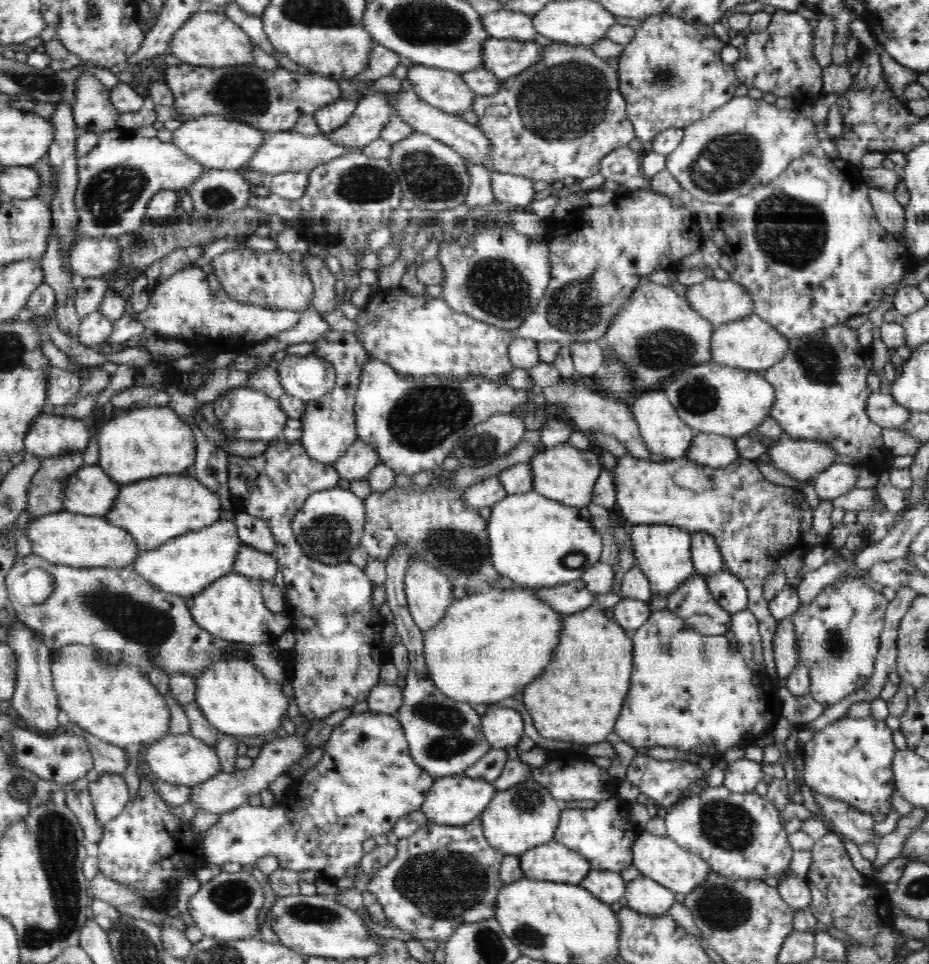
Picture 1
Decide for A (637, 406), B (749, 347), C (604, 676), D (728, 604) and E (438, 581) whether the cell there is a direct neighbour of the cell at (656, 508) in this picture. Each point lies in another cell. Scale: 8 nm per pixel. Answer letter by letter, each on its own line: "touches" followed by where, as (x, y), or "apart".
A: touches (675, 458)
B: apart
C: apart
D: touches (744, 586)
E: apart

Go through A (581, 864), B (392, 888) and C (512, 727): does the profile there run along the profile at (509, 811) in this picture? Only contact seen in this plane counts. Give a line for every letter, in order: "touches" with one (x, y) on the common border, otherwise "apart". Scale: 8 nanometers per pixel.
A: touches (534, 846)
B: touches (486, 839)
C: apart

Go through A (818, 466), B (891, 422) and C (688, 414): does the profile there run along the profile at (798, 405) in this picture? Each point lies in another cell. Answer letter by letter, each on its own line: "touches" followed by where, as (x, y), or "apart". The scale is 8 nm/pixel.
A: touches (814, 440)
B: touches (869, 415)
C: touches (773, 390)

